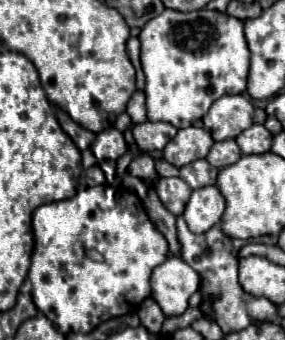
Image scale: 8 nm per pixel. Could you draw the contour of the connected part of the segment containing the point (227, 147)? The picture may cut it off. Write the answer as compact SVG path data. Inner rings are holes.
M222 140L222 142L214 142L214 146L210 148L206 160L216 166L216 168L226 168L234 162L238 162L238 158L242 156L236 140Z

